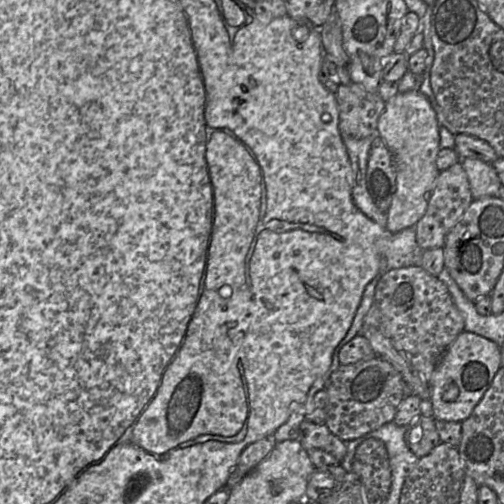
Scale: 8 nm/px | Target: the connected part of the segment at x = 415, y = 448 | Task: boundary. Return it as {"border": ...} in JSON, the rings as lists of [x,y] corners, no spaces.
{"border":[[[420,414],[407,426],[406,444],[418,458],[429,454],[433,448],[441,443],[435,427],[435,420],[433,416]]]}

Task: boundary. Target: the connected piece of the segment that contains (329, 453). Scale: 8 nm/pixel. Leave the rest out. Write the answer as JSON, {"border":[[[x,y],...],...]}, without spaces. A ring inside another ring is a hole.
{"border":[[[304,419],[300,423],[299,438],[314,468],[340,465],[347,447],[325,424],[315,424]]]}

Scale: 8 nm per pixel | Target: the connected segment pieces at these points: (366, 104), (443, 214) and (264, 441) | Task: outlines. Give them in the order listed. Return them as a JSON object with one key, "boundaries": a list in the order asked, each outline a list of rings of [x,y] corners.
{"boundaries":[[[[351,83],[339,85],[335,97],[342,139],[378,135],[378,119],[385,109],[385,102],[378,93],[367,92],[360,84]]],[[[460,161],[448,169],[441,171],[429,195],[425,214],[415,225],[418,246],[422,250],[443,248],[446,235],[457,223],[472,201],[473,198],[468,177]]],[[[270,434],[247,445],[241,452],[235,467],[230,472],[225,483],[225,489],[229,490],[237,485],[270,454],[276,443],[274,435]]]]}

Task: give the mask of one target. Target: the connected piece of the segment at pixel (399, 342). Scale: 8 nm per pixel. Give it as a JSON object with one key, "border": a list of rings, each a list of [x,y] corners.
{"border":[[[421,266],[392,269],[380,277],[374,303],[382,314],[384,335],[422,379],[429,382],[448,347],[465,331],[464,319],[446,285]]]}

